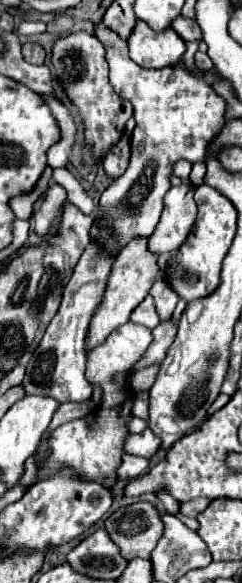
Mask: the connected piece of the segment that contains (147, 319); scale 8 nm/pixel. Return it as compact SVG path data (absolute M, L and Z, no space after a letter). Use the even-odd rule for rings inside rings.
M147 296L147 298L131 312L131 318L129 318L129 320L135 322L135 324L143 324L143 326L147 326L147 328L155 328L155 326L159 324L159 316L157 316L157 312L155 312L155 308L153 308L153 298Z

